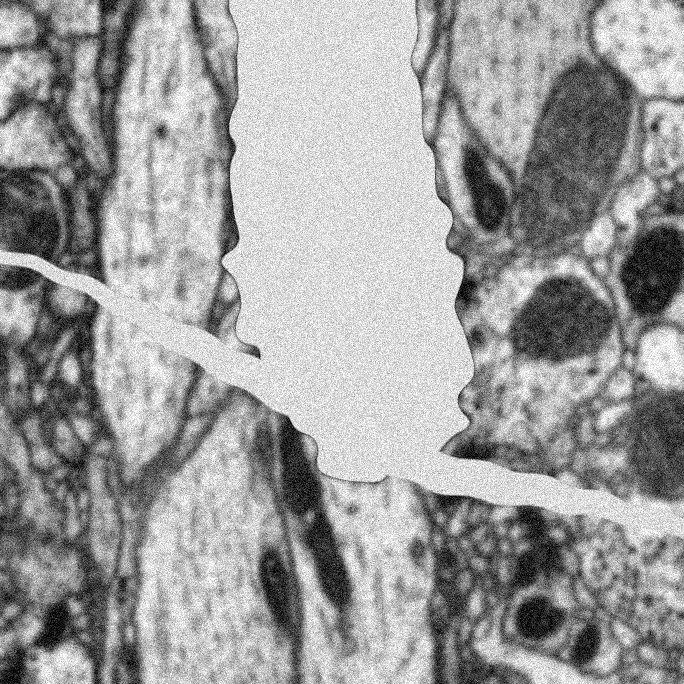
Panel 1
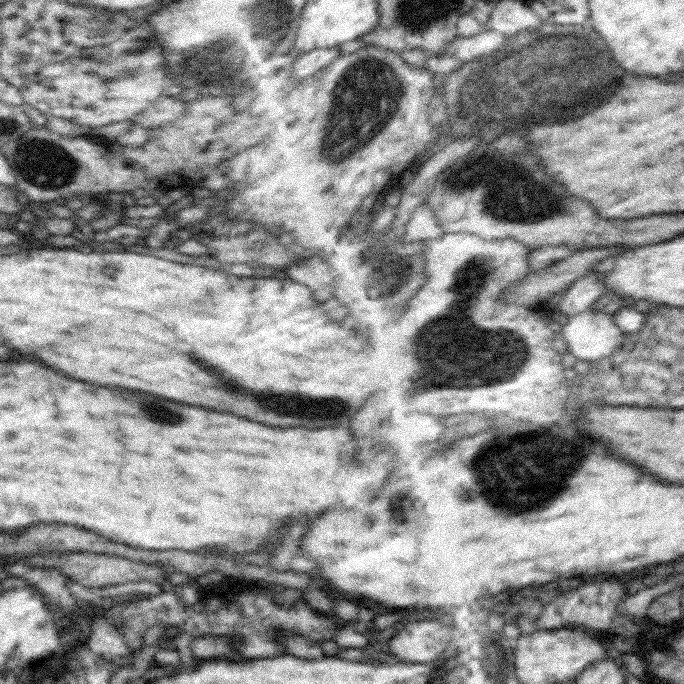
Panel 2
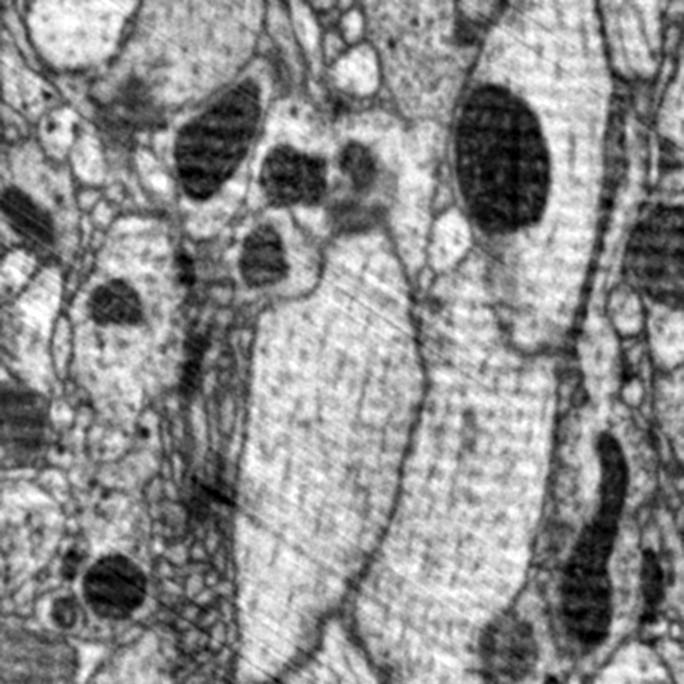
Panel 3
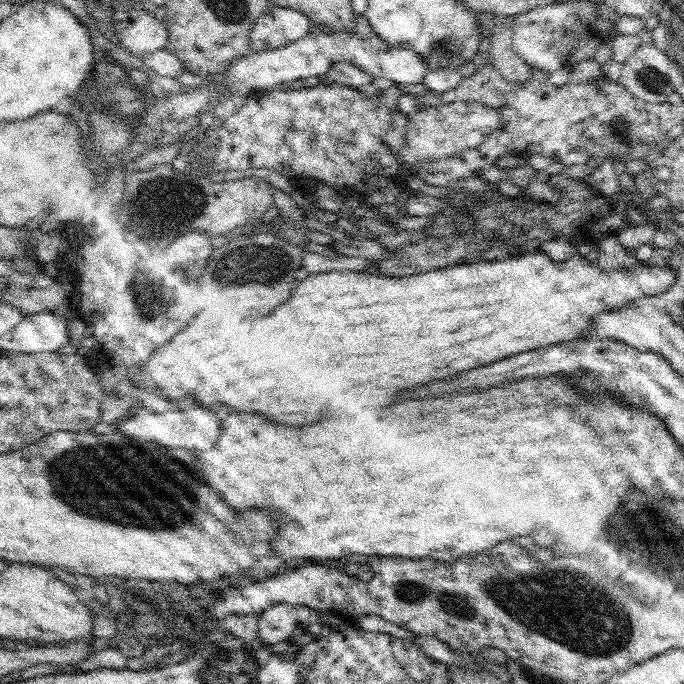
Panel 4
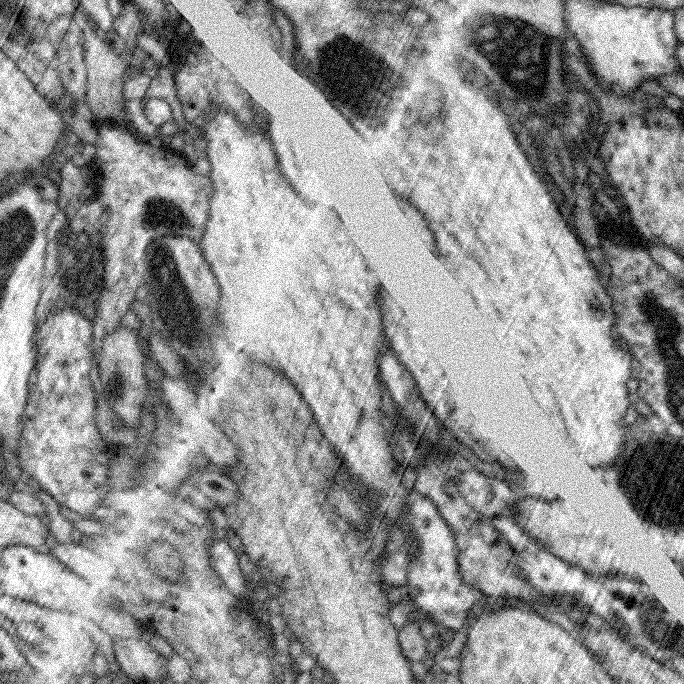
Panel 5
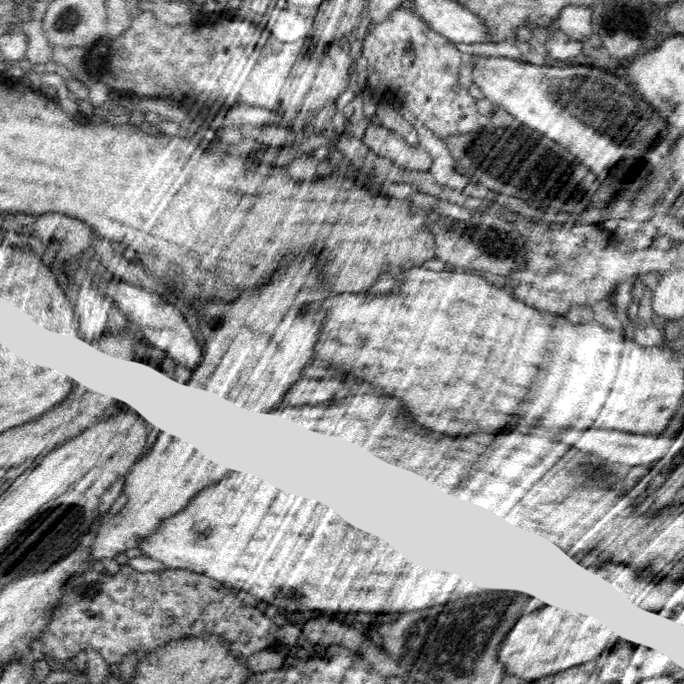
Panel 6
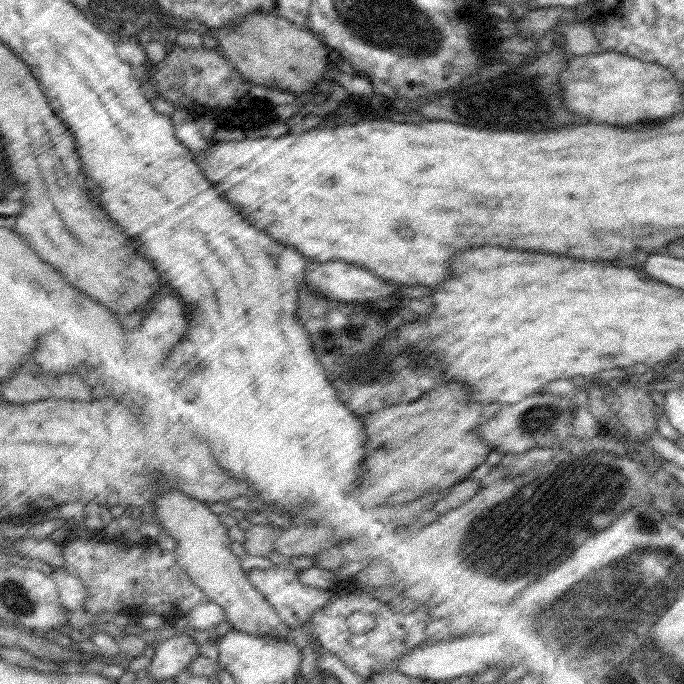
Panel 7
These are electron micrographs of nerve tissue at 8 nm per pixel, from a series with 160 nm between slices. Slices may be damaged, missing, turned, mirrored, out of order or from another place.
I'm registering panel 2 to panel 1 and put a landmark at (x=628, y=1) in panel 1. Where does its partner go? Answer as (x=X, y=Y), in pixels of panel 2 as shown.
(x=682, y=31)

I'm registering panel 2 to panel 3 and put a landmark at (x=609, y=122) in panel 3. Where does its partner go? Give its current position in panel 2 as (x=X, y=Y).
(x=568, y=582)

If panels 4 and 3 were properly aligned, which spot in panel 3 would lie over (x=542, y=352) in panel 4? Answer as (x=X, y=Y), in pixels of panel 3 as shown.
(x=341, y=535)

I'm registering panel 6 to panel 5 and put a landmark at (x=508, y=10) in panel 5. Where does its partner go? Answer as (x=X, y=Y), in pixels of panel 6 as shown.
(x=506, y=644)

